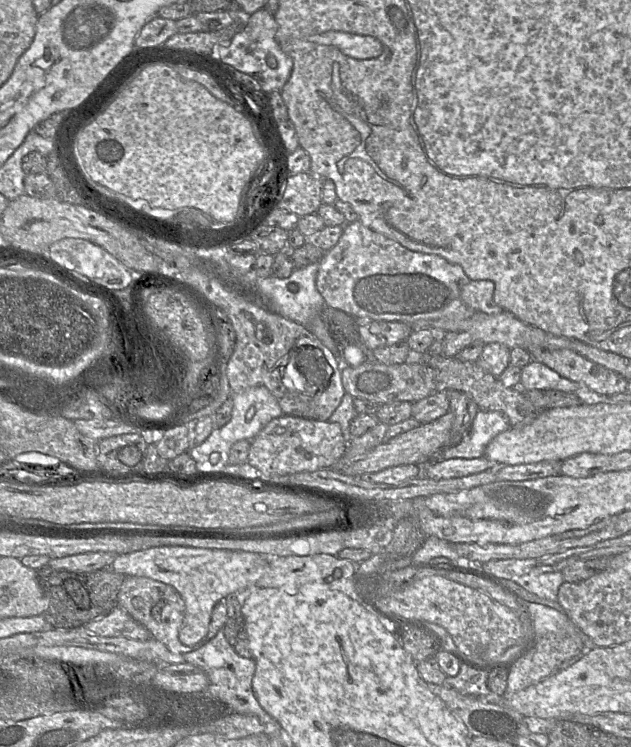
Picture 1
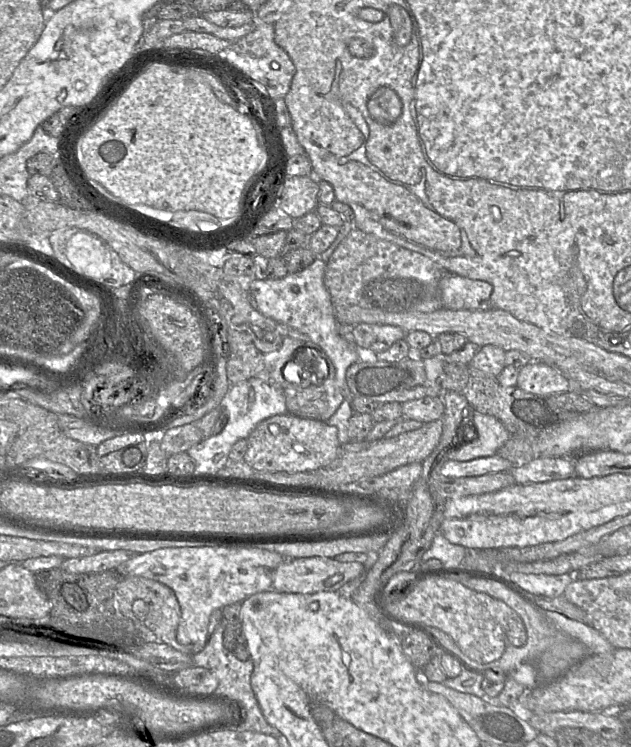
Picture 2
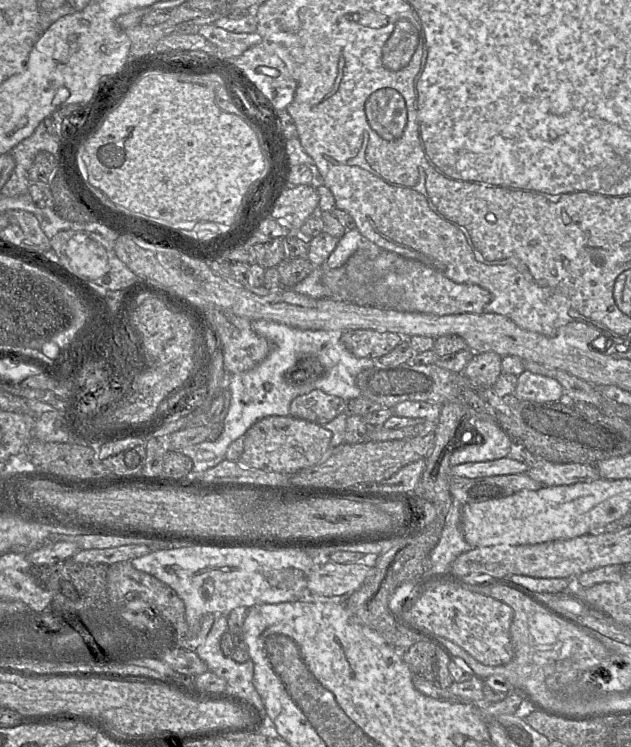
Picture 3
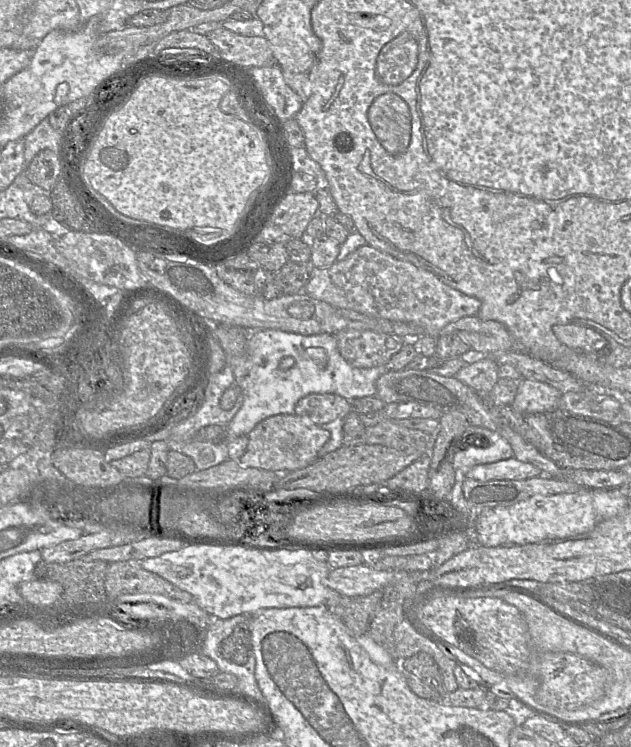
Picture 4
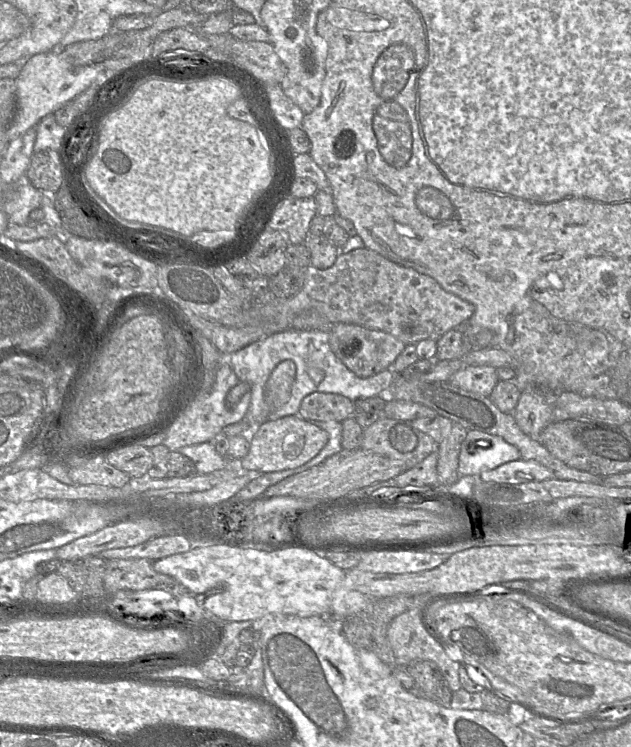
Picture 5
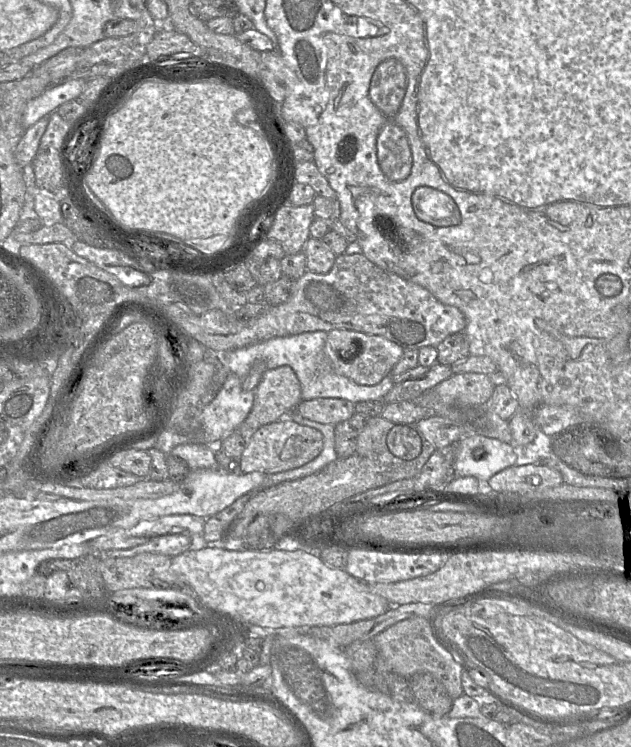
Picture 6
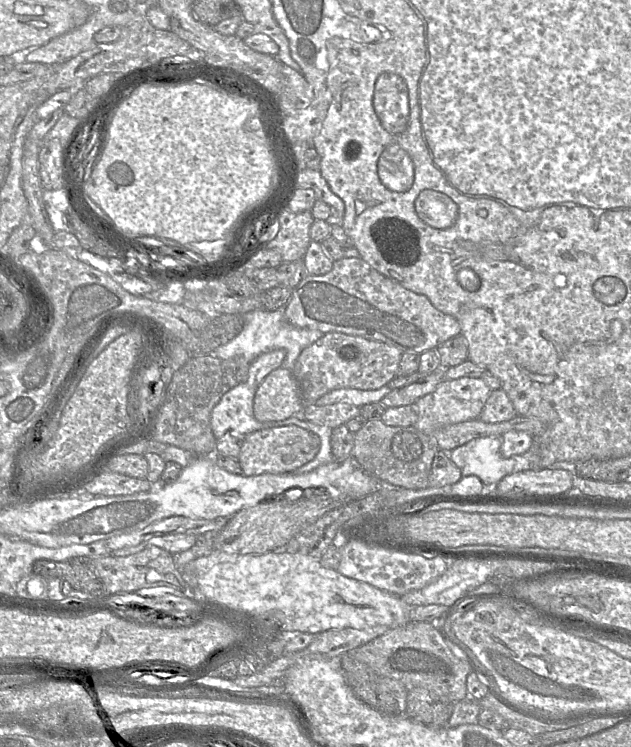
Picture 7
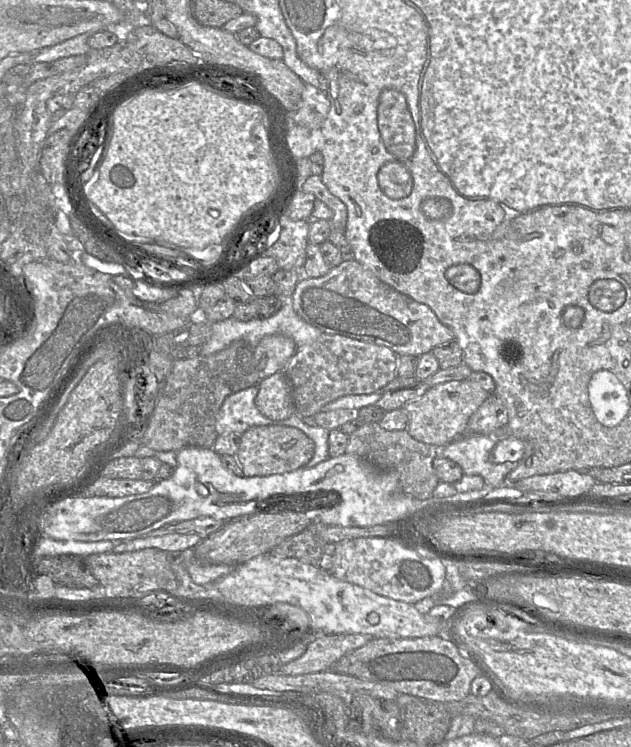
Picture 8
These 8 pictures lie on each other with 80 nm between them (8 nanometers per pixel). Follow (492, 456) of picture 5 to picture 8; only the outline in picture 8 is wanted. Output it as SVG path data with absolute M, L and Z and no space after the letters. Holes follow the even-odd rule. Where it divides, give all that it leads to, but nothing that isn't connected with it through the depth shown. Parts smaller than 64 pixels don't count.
M467 434L438 447L436 456L456 462L464 475L481 476L487 488L495 489L507 483L508 474L517 467L514 462L495 464L489 460L496 444L495 436Z

